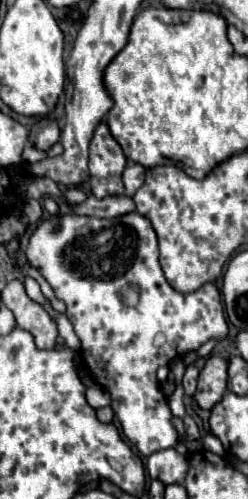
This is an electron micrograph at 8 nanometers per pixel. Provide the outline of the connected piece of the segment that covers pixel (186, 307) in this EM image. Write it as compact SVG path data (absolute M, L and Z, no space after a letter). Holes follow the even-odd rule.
M136 211L114 219L98 219L76 213L58 215L50 221L42 221L36 227L24 253L28 263L38 267L44 279L50 283L54 295L66 303L66 317L74 325L74 331L80 339L80 353L96 383L110 393L112 409L120 419L128 441L144 457L168 447L176 447L180 437L172 427L172 411L168 401L158 389L156 369L160 365L168 365L182 353L196 351L210 339L224 339L228 335L228 323L218 287L214 283L206 283L194 293L174 291L158 263L156 231L152 223ZM54 225L60 225L60 231L54 231Z

